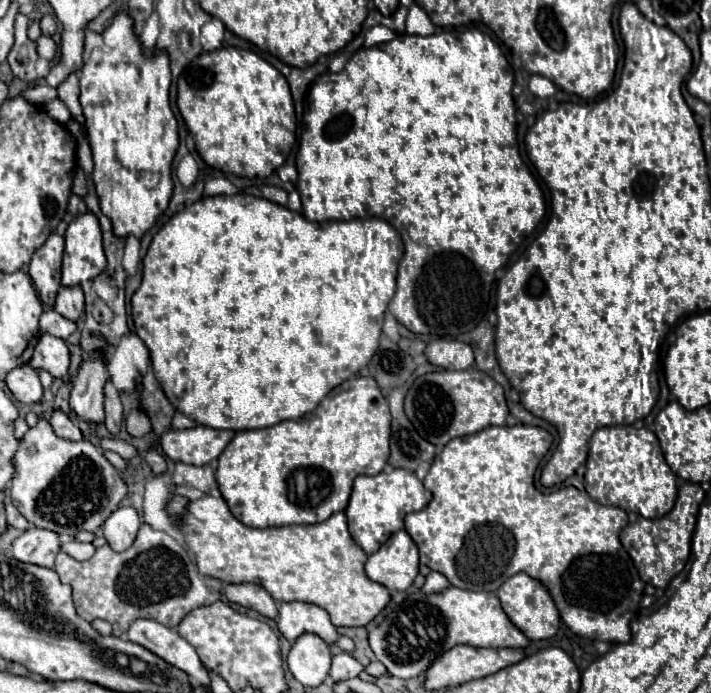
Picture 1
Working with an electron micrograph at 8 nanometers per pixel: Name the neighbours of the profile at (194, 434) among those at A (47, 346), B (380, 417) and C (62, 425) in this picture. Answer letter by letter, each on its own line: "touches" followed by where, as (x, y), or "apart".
A: apart
B: touches (225, 446)
C: apart

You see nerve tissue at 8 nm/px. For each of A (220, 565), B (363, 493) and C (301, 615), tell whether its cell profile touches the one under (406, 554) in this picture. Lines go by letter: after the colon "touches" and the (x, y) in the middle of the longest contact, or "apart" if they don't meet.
A: touches (372, 579)
B: touches (386, 541)
C: apart

